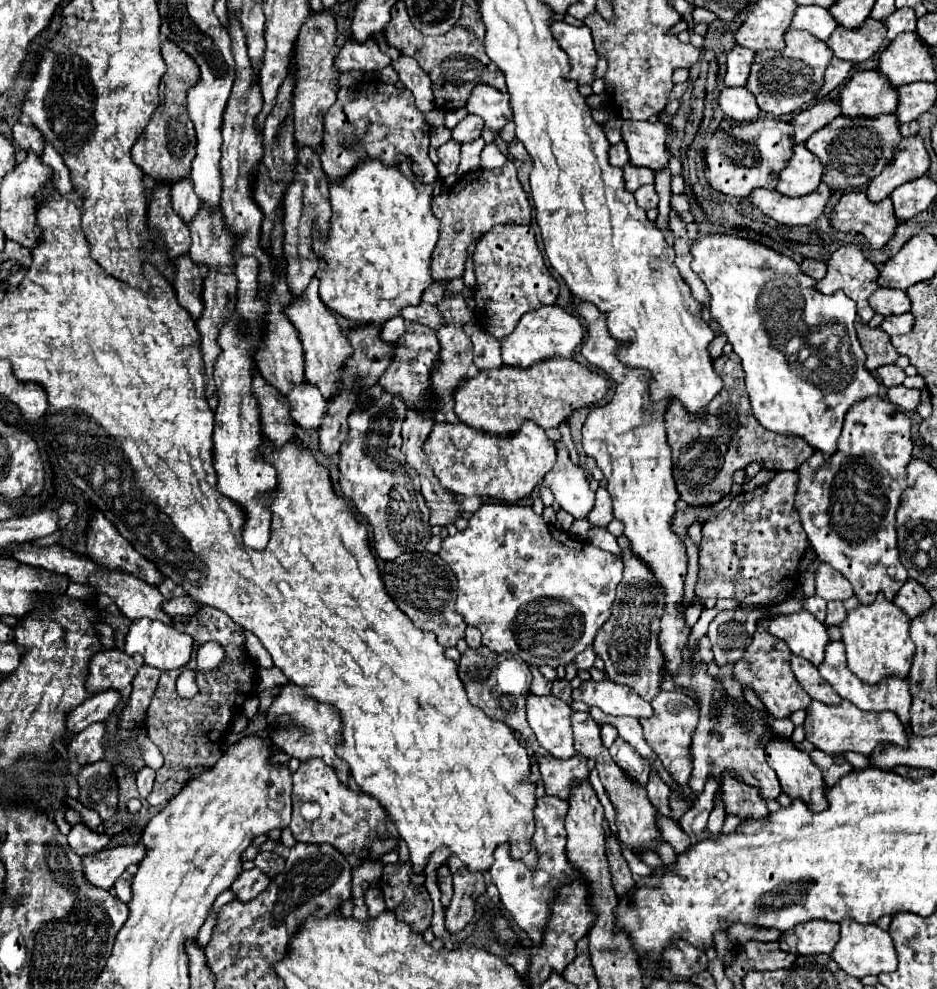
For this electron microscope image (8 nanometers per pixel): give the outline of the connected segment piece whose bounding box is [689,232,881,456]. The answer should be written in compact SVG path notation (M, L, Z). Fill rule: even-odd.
M717 232L717 234L705 234L701 238L697 238L695 242L691 242L689 246L691 250L691 256L693 256L693 270L699 274L699 278L703 280L709 296L711 296L711 302L709 302L709 310L711 310L711 316L717 318L717 322L721 324L727 340L731 342L733 346L733 352L743 360L743 370L745 370L745 384L747 384L747 394L749 394L749 400L751 400L751 408L753 408L753 414L755 418L759 420L761 426L765 426L767 430L771 432L779 432L779 434L797 434L801 438L805 438L813 448L821 450L823 456L831 456L835 450L837 450L837 438L841 434L841 426L843 426L843 418L845 418L845 412L861 398L865 396L873 396L879 392L879 380L873 372L869 372L865 368L865 352L859 344L859 338L857 338L857 332L855 332L855 318L857 318L857 304L843 292L843 290L837 290L835 294L821 294L815 284L817 280L811 278L809 274L805 274L801 270L801 266L785 256L785 254L779 254L775 252L773 248L765 246L761 240L749 240L749 238L743 238L739 234L725 234L725 232ZM833 336L835 338L835 354L831 356L831 352L827 352L827 340Z

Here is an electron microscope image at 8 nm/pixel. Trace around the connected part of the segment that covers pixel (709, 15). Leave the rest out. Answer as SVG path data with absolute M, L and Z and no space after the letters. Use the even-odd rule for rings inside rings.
M696 7L692 12L692 17L695 22L704 22L708 25L717 19L717 16L708 9Z

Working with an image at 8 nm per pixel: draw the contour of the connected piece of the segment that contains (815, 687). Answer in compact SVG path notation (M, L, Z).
M791 656L791 670L797 678L797 682L801 684L801 688L815 700L825 702L825 704L839 704L841 696L837 696L837 692L833 692L833 688L823 680L823 676L819 674L817 666L809 664L809 660L803 660L801 656Z

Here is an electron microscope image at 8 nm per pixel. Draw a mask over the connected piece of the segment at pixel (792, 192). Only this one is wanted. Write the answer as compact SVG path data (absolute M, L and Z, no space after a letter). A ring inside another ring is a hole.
M797 144L793 150L793 158L781 172L781 180L775 190L785 196L805 196L819 186L821 174L823 166L817 156L809 152L805 144Z

